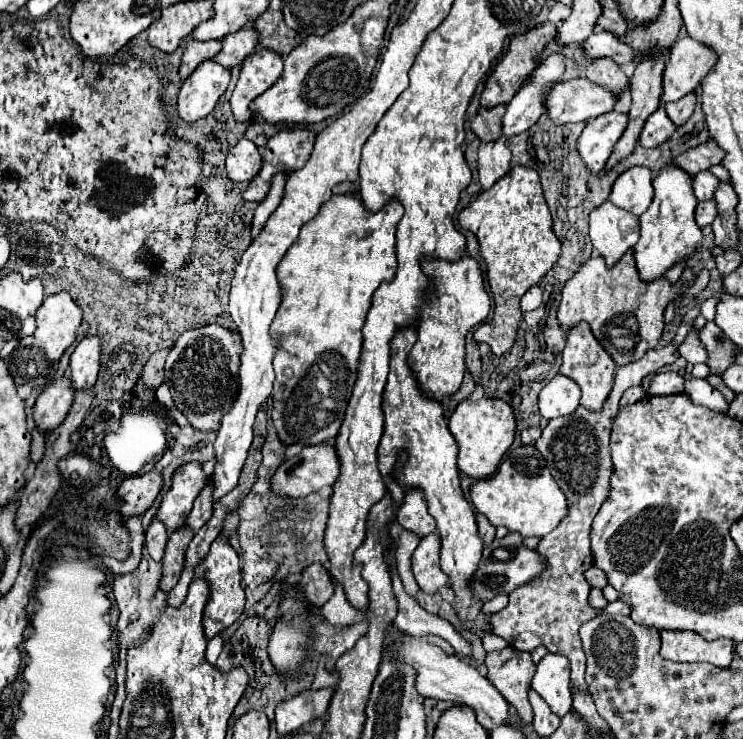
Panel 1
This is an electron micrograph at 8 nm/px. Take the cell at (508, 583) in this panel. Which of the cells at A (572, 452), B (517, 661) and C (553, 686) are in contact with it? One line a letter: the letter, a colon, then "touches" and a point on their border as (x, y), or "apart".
A: touches (535, 575)
B: apart
C: apart

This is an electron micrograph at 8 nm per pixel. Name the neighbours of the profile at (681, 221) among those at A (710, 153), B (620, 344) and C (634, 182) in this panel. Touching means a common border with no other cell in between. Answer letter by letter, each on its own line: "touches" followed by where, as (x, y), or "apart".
A: touches (681, 169)
B: touches (639, 275)
C: touches (652, 198)

